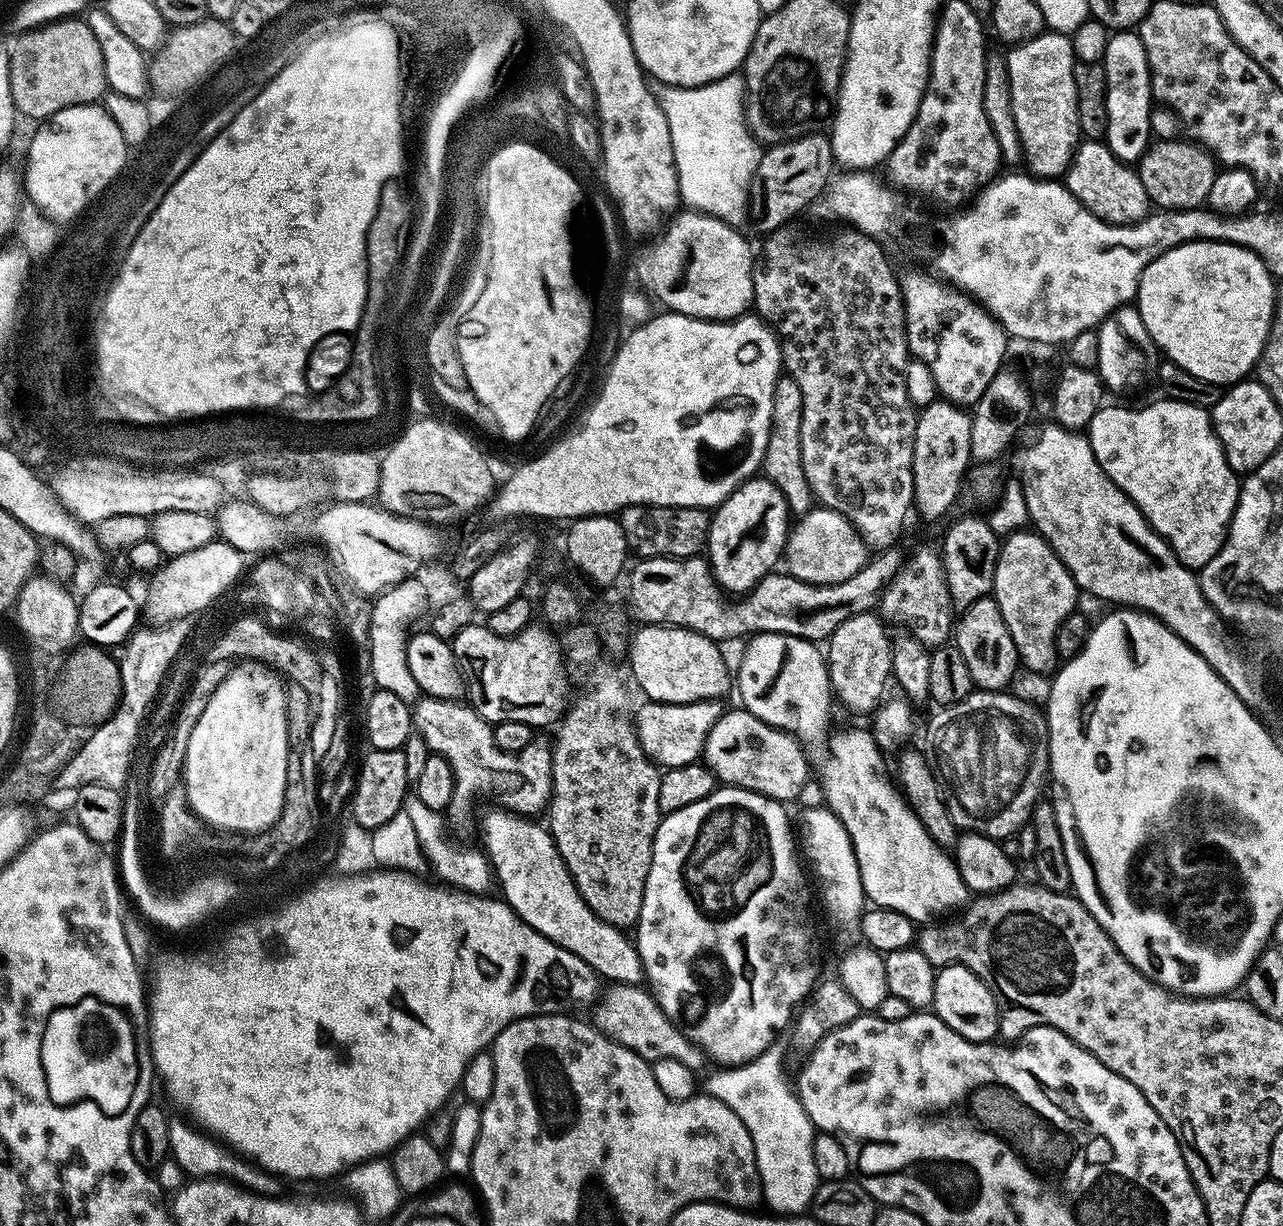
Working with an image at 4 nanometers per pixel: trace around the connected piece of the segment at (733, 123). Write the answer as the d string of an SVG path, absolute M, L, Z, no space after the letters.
M731 72L697 88L670 88L656 82L651 89L670 126L681 201L689 209L717 216L727 224L743 225L749 219L749 188L762 155L760 141L753 139L744 121L743 75Z

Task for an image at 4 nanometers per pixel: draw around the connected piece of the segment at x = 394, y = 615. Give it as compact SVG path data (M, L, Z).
M418 576L404 579L403 582L395 584L392 588L385 589L373 601L370 618L371 670L373 670L373 678L377 687L389 690L408 703L413 703L420 692L417 682L414 681L414 676L406 664L405 648L410 635L408 612L411 608L420 607L428 594L425 584L420 579L421 577Z

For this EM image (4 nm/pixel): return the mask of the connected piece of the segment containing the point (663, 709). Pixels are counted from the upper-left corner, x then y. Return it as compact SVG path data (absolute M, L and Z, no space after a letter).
M699 700L689 704L658 704L644 702L635 713L640 745L661 769L695 764L704 755L704 743L712 727L724 715L726 708L720 700Z

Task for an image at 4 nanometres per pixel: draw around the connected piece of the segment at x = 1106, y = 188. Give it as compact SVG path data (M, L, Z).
M1085 139L1072 154L1072 160L1066 171L1066 186L1086 210L1090 210L1098 218L1108 224L1136 224L1150 212L1150 201L1146 194L1146 186L1142 186L1142 178L1135 167L1129 166L1111 152L1107 143L1098 140Z

